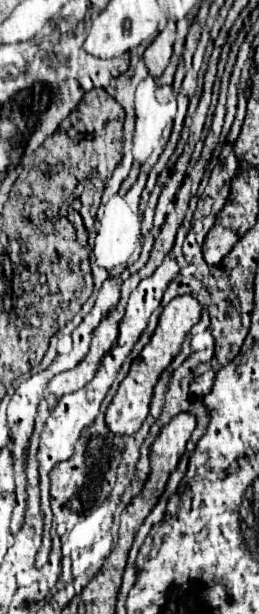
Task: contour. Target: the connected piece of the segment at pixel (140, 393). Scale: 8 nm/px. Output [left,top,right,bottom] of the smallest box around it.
[105,296,201,436]

